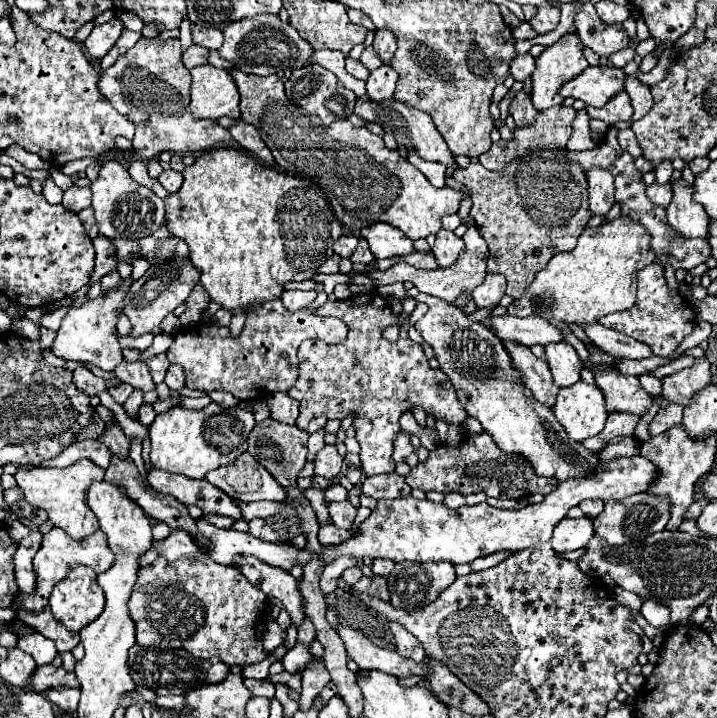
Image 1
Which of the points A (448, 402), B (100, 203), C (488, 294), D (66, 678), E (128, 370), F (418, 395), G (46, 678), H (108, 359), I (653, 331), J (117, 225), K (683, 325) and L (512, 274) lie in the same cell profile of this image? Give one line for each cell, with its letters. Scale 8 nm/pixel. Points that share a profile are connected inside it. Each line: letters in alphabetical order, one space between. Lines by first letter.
A F
B J
C
D G
E
H
I K
L

